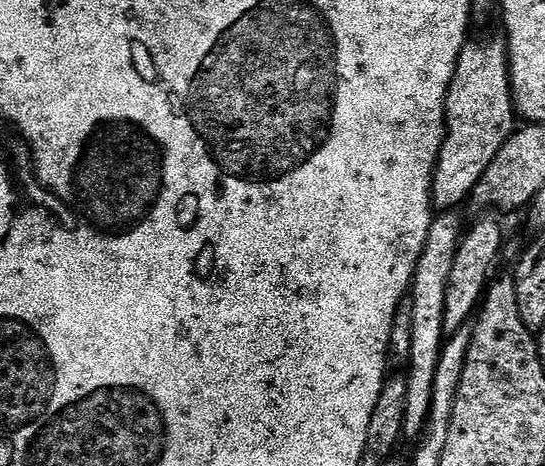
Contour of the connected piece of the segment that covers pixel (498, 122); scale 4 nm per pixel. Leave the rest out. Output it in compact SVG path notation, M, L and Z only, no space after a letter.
M467 38L446 94L446 129L430 186L430 197L438 211L461 208L461 203L471 198L496 153L500 153L506 140L514 134L514 119L516 112L510 93L510 53L506 50L505 38Z

